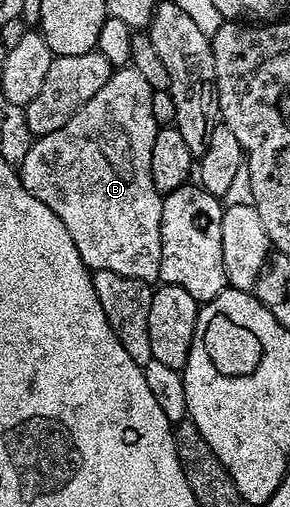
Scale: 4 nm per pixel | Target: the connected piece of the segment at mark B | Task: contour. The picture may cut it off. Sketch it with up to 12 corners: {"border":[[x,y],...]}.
{"border":[[126,65],[19,174],[90,272],[152,284],[155,92]]}

